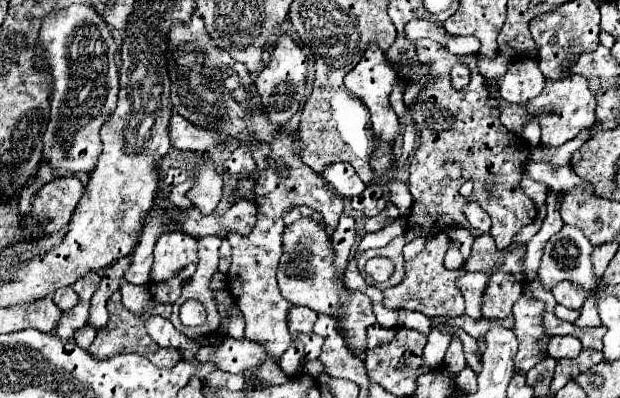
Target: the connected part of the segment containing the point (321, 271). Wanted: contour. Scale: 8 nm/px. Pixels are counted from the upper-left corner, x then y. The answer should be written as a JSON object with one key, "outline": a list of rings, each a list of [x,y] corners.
{"outline":[[[300,219],[284,231],[284,255],[278,265],[278,289],[292,305],[306,305],[316,313],[336,315],[344,341],[354,355],[366,351],[364,335],[368,325],[376,323],[370,299],[362,293],[350,293],[334,271],[334,249],[322,225],[314,219]]]}

